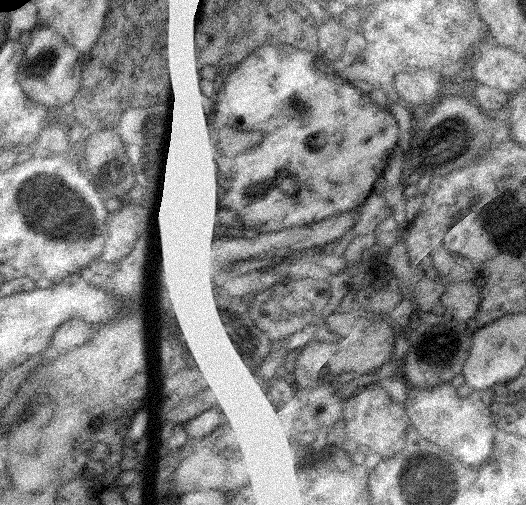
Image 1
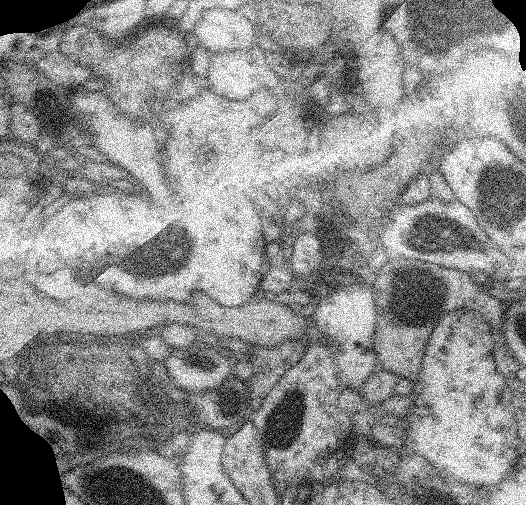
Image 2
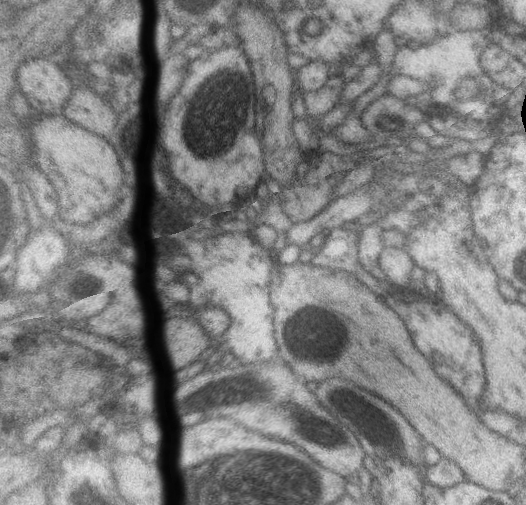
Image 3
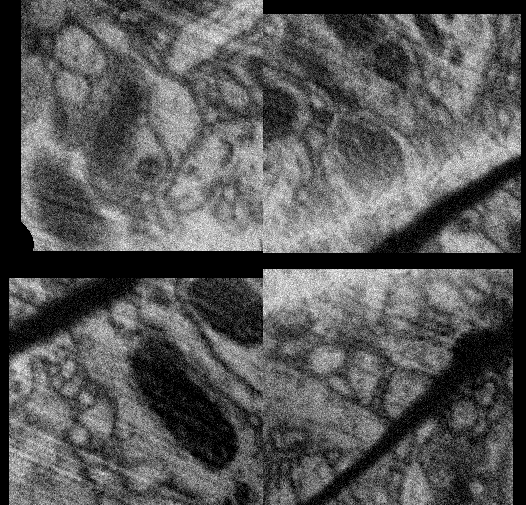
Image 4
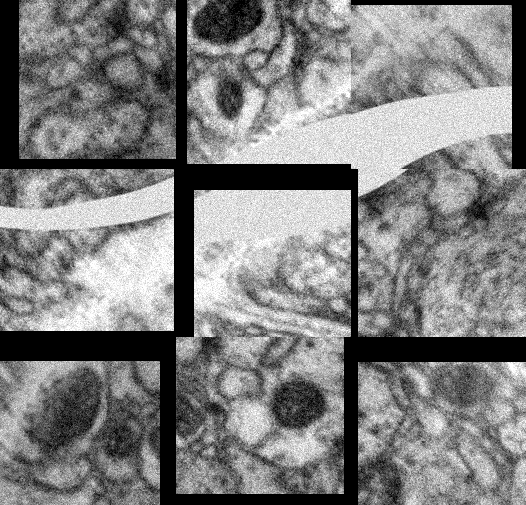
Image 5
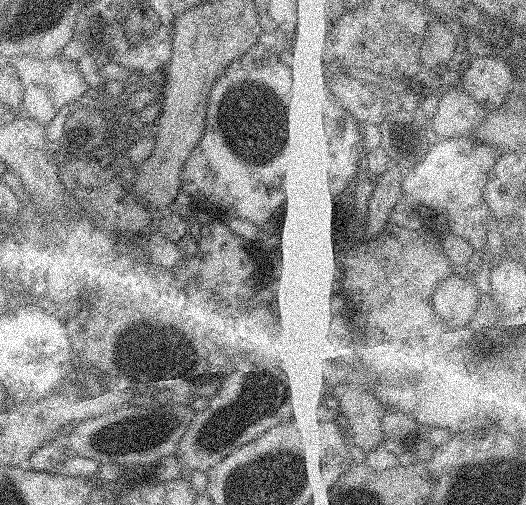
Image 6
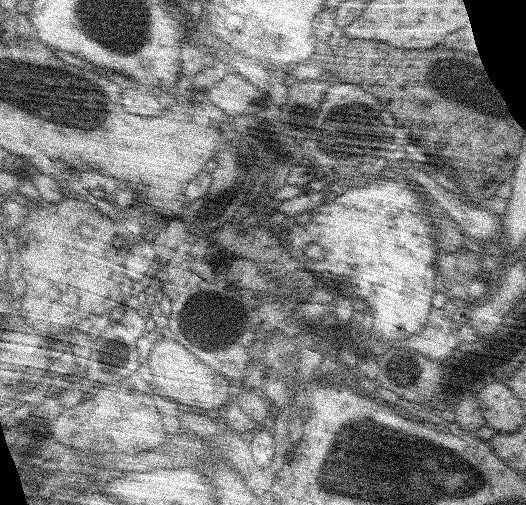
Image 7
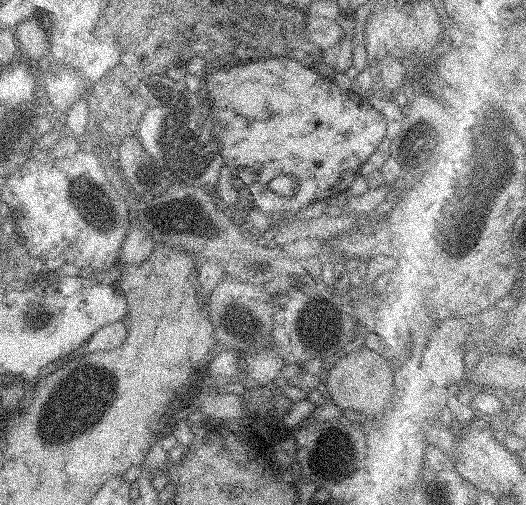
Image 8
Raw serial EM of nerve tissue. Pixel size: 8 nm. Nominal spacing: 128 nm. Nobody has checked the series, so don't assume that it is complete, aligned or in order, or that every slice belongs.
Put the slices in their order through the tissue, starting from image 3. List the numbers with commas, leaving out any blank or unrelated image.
3, 6, 2, 5, 1, 8, 7, 4

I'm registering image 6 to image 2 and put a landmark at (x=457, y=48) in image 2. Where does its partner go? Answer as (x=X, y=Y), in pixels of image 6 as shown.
(x=429, y=490)

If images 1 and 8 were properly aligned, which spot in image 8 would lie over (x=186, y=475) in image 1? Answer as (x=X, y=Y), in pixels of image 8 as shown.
(x=236, y=504)

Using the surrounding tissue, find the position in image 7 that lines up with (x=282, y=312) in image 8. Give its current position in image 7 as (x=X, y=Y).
(x=194, y=257)

